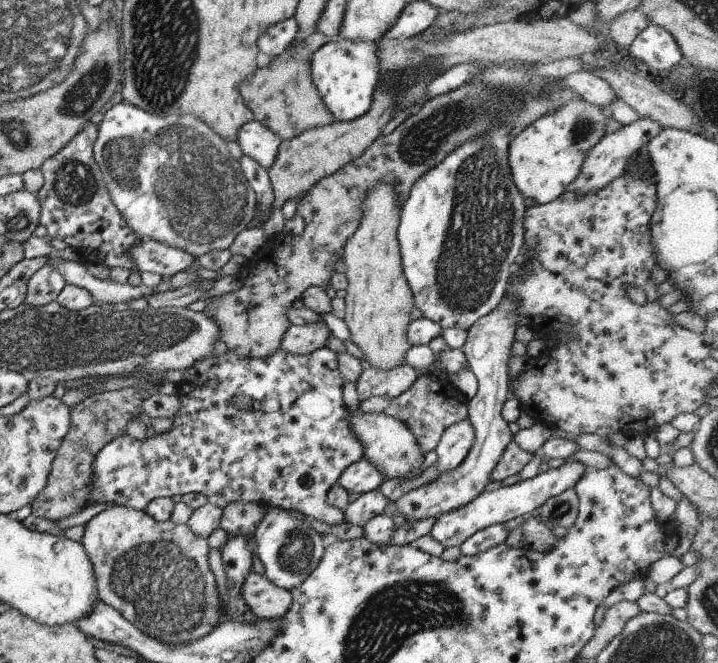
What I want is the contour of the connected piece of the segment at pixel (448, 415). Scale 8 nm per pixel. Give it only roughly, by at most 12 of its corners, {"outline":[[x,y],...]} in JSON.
{"outline":[[418,377],[391,399],[360,401],[403,422],[424,454],[469,416],[447,379]]}

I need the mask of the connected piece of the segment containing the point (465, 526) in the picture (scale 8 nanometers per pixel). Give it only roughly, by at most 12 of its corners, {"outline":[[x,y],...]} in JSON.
{"outline":[[568,460],[437,517],[445,549],[487,526],[531,514],[588,469]]}

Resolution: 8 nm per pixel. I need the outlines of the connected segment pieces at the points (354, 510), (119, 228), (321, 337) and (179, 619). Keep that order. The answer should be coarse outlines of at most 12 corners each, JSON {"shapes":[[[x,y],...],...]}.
{"shapes":[[[382,488],[354,496],[345,520],[363,527],[385,513]],[[86,122],[42,163],[50,240],[132,269],[142,238],[110,200]],[[322,321],[291,324],[280,341],[290,354],[309,355],[330,335]],[[110,505],[82,543],[97,598],[167,645],[225,619],[208,541]]]}

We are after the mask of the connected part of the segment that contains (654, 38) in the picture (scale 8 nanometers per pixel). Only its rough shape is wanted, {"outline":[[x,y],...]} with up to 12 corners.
{"outline":[[649,24],[626,51],[647,73],[684,62],[671,32]]}

